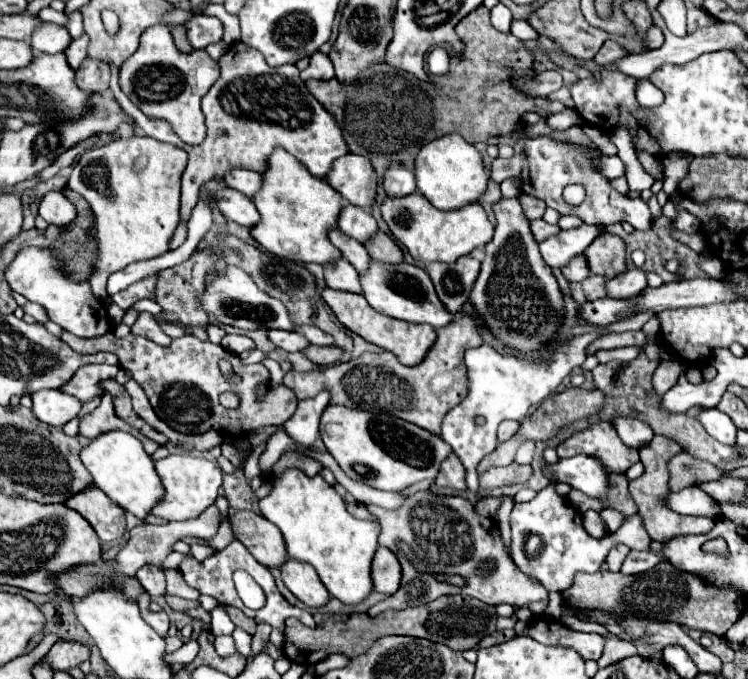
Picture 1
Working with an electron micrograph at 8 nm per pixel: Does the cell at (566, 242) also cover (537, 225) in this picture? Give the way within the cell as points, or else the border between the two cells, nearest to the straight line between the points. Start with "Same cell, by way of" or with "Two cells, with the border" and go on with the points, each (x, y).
Two cells, with the border (539, 243), (544, 242), (544, 240), (547, 240), (548, 238), (559, 235), (561, 230)

